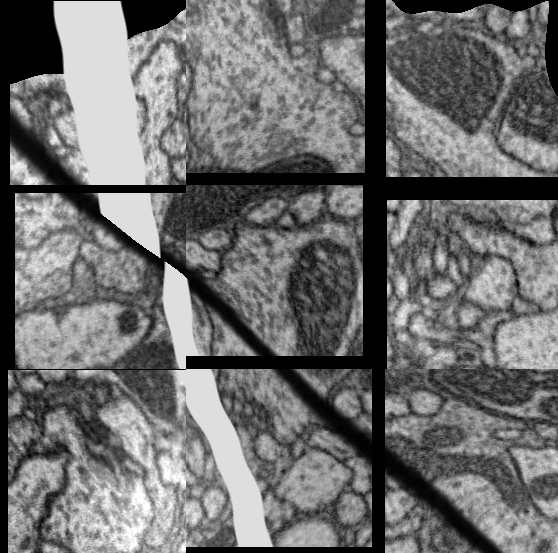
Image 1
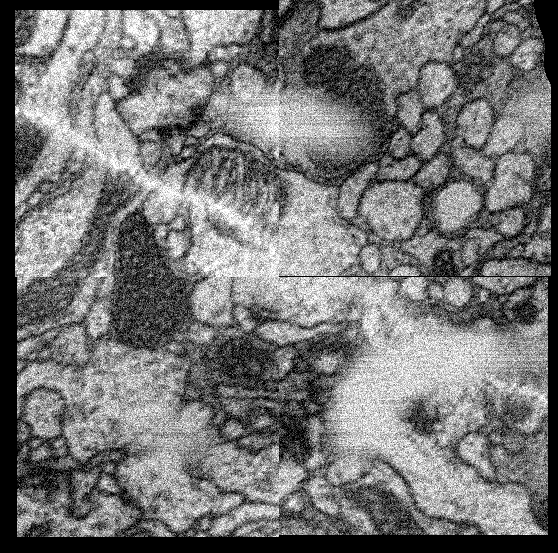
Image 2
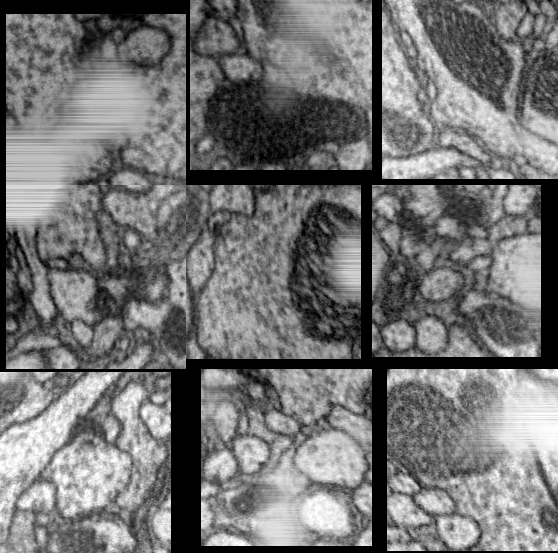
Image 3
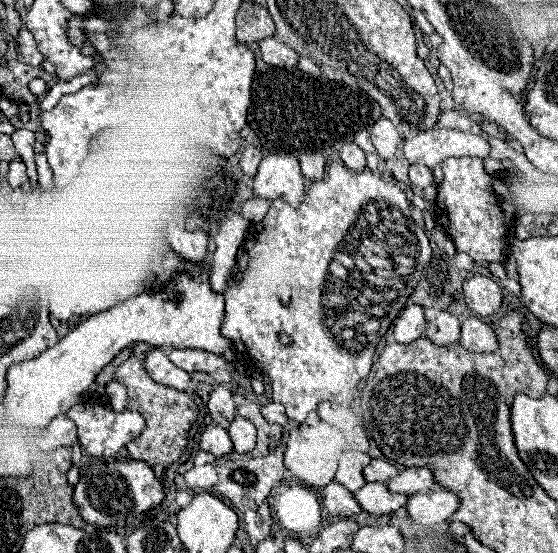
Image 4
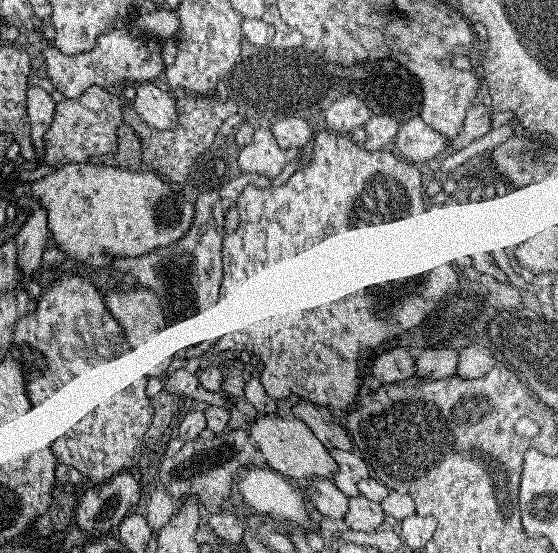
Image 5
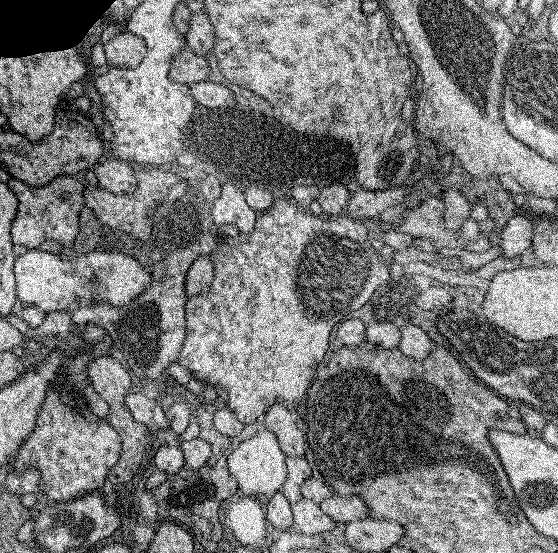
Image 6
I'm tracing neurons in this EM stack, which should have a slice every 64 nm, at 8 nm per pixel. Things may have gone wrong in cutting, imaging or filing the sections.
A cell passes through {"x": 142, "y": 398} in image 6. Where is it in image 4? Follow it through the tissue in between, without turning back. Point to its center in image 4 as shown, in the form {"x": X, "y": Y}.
{"x": 159, "y": 364}

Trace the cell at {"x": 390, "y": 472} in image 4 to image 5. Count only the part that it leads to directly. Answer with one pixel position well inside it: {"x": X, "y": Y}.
{"x": 370, "y": 489}

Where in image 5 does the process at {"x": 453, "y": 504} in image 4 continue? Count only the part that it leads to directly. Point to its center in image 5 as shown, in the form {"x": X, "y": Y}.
{"x": 417, "y": 531}

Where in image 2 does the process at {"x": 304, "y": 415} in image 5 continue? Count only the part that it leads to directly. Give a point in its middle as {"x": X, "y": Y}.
{"x": 350, "y": 194}

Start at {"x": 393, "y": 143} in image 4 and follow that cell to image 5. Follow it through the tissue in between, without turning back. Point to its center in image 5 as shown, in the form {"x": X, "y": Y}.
{"x": 381, "y": 129}

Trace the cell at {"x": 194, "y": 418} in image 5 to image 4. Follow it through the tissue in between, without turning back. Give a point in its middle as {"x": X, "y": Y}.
{"x": 217, "y": 441}

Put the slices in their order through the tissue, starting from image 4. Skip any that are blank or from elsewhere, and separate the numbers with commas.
4, 2, 3, 6, 1, 5

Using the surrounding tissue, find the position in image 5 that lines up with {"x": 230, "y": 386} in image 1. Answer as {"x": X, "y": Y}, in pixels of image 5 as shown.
{"x": 232, "y": 342}

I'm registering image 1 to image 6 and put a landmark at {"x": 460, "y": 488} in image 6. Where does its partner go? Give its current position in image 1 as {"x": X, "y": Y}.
{"x": 476, "y": 489}

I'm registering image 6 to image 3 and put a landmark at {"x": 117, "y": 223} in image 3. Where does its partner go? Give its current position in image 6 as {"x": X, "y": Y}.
{"x": 99, "y": 221}

